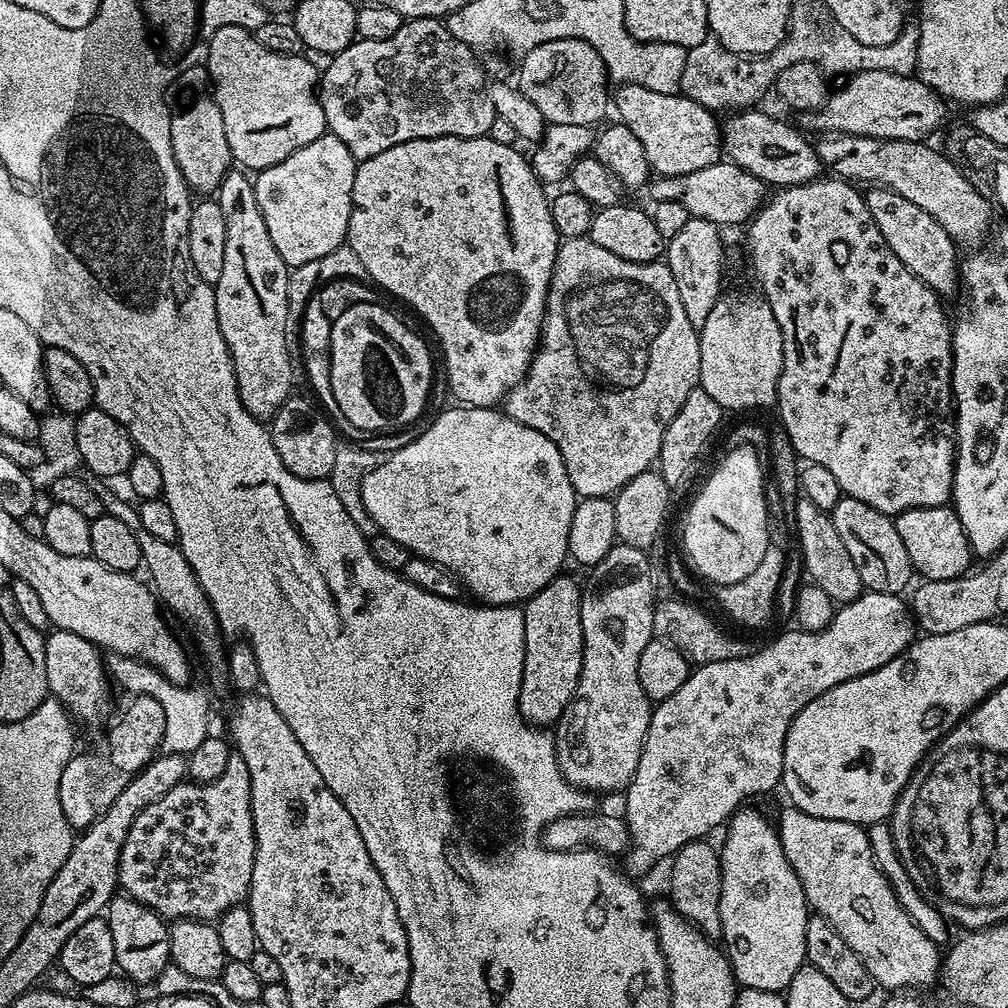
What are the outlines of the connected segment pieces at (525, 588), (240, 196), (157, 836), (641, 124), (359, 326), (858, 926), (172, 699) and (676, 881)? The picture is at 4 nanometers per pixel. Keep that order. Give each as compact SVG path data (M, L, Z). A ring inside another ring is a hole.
M455 406L444 412L421 436L404 444L393 456L385 455L380 465L362 482L362 502L366 506L366 514L374 518L383 535L394 538L394 542L402 542L409 554L421 556L430 562L438 562L446 566L454 576L460 579L461 585L473 592L475 599L482 604L515 604L523 605L538 590L542 590L554 577L561 575L564 560L569 559L568 539L570 538L570 518L574 518L574 510L578 497L574 486L570 486L570 474L566 474L566 462L562 462L562 454L558 454L558 446L546 438L546 434L538 434L530 426L522 426L522 422L514 422L503 411L496 408L470 408Z
M229 170L226 178L222 178L214 198L222 206L222 214L226 217L226 255L222 278L218 278L214 285L218 330L222 330L222 338L226 338L242 402L251 416L264 422L284 404L294 388L290 374L290 354L286 354L286 282L289 267L284 263L282 254L274 250L274 242L270 242L266 218L262 218L262 210L258 210L256 186L247 171Z
M232 755L222 778L218 778L209 784L198 784L195 782L185 782L174 786L174 790L168 796L158 798L156 802L150 802L142 810L130 826L126 834L126 842L122 846L122 854L118 862L118 884L123 895L134 898L142 902L150 910L154 910L159 916L163 916L165 921L175 922L177 920L203 920L205 922L215 921L226 910L230 910L236 904L244 904L248 899L250 890L250 874L254 872L254 850L256 849L256 839L254 838L254 818L250 810L250 770L246 770L246 762L238 755Z
M622 84L614 92L614 112L642 142L648 167L656 176L677 176L702 170L702 166L721 163L722 128L714 117L713 109L702 106L684 95L654 94L646 86Z
M383 303L350 306L350 310L346 310L346 314L342 314L332 321L332 333L330 334L330 386L336 403L335 411L337 413L341 412L354 427L361 428L364 432L376 432L379 428L396 428L399 424L408 424L411 420L418 419L424 412L424 403L427 402L428 391L432 388L432 356L428 353L427 346L390 309L384 307Z
M785 806L780 812L778 831L786 862L790 862L798 882L802 882L809 909L842 934L842 942L862 958L862 966L866 966L879 987L881 984L888 990L922 990L918 988L937 983L941 949L902 910L890 882L876 864L867 831L861 825L814 818Z
M109 655L106 660L106 667L109 677L115 683L117 680L126 691L132 692L131 694L149 696L160 703L166 714L166 730L162 745L164 752L187 754L194 750L194 746L198 746L198 742L202 742L204 737L209 735L208 700L204 697L202 689L182 684L171 684L156 668L137 660L134 656Z
M707 839L695 840L676 851L670 860L672 877L668 880L668 888L672 891L670 903L681 918L688 921L697 932L704 933L708 938L716 938L720 936L720 853L708 843Z

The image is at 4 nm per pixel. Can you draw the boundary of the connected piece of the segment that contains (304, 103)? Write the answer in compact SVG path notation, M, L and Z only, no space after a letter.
M222 26L222 30L211 33L208 39L208 60L206 59L206 67L208 70L208 78L210 81L210 91L215 99L218 110L222 110L222 122L226 125L226 142L230 142L230 154L233 161L241 169L259 170L269 168L278 162L282 162L286 158L290 158L290 154L294 154L294 150L302 150L302 146L310 146L310 142L314 142L320 136L325 135L326 125L324 123L324 111L320 105L320 97L318 95L318 68L307 60L307 55L287 56L286 54L274 54L274 50L266 50L266 46L262 46L262 42L258 42L255 35L249 29L242 26Z

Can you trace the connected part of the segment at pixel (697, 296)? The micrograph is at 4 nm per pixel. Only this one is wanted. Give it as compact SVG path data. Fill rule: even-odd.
M697 216L691 217L679 234L674 234L666 242L666 263L670 274L674 274L674 283L678 286L678 295L686 309L686 318L697 330L701 329L710 310L722 295L720 283L724 280L724 244L720 241L721 229L717 225Z

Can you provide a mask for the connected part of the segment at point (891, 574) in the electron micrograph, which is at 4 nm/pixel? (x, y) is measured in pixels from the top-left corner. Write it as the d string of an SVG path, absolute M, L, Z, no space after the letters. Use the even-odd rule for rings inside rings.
M841 495L830 515L838 538L842 538L842 546L846 546L854 566L858 566L858 578L862 578L865 589L882 594L903 593L903 588L914 577L914 569L910 554L906 554L906 546L898 535L895 519L866 502L858 502L858 498L845 495Z

